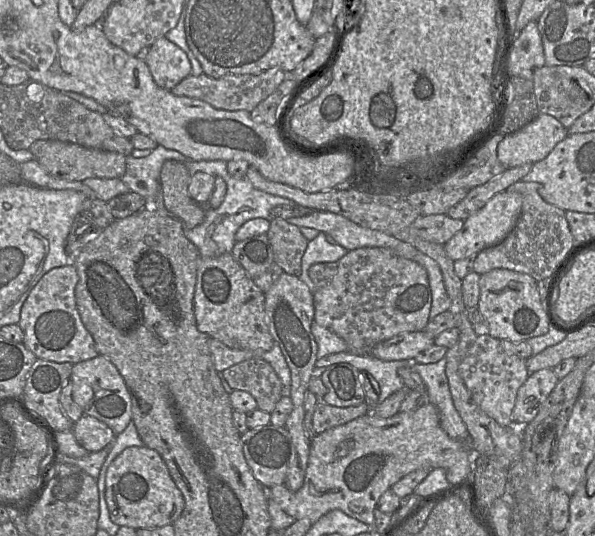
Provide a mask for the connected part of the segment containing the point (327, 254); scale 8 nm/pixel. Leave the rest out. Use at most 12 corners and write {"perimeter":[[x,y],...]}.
{"perimeter":[[320,232],[309,240],[301,259],[299,278],[314,294],[309,268],[316,263],[334,262],[348,250],[330,244]]}

